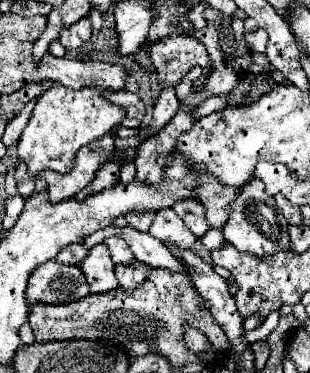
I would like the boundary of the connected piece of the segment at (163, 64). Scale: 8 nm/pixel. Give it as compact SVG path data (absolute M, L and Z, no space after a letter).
M171 36L153 44L149 52L159 80L165 84L179 84L179 80L193 68L200 66L203 70L204 80L212 72L206 47L193 36Z

